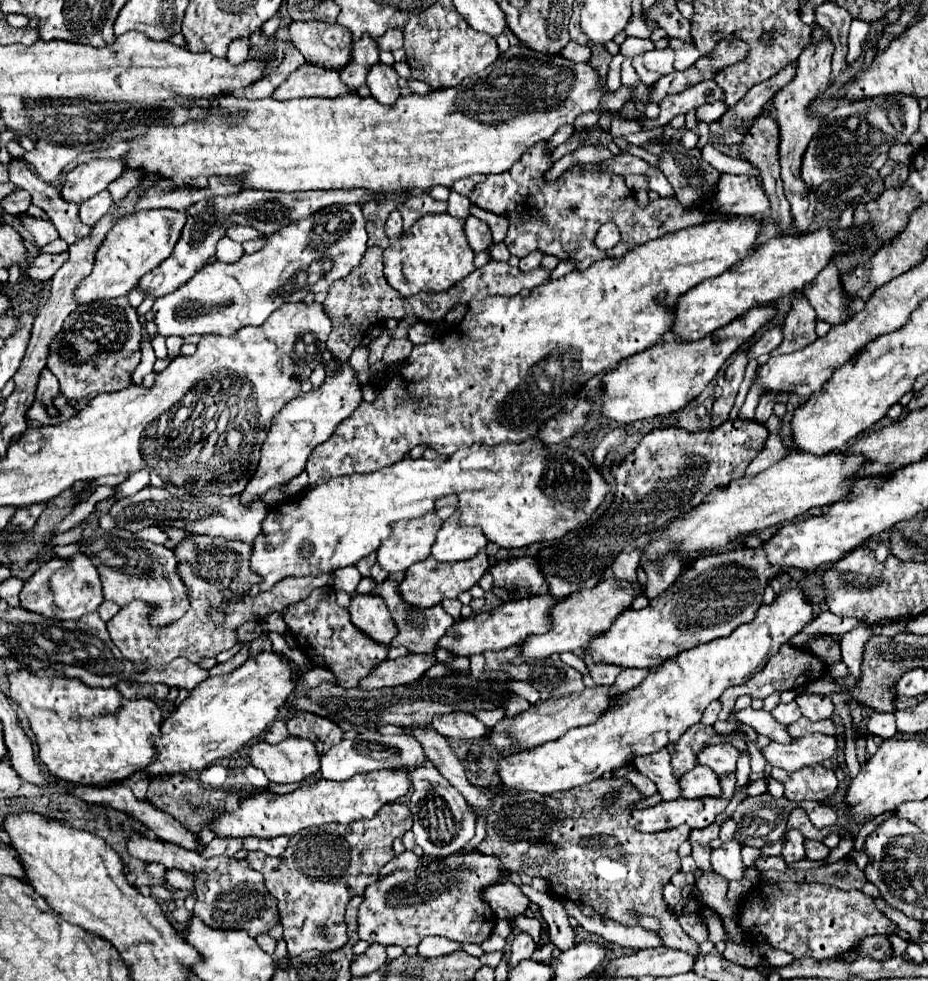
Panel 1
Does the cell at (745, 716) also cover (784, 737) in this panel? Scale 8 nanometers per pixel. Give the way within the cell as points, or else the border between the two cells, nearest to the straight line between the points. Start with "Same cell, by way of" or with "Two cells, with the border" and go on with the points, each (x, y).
Same cell, by way of (767, 724)

